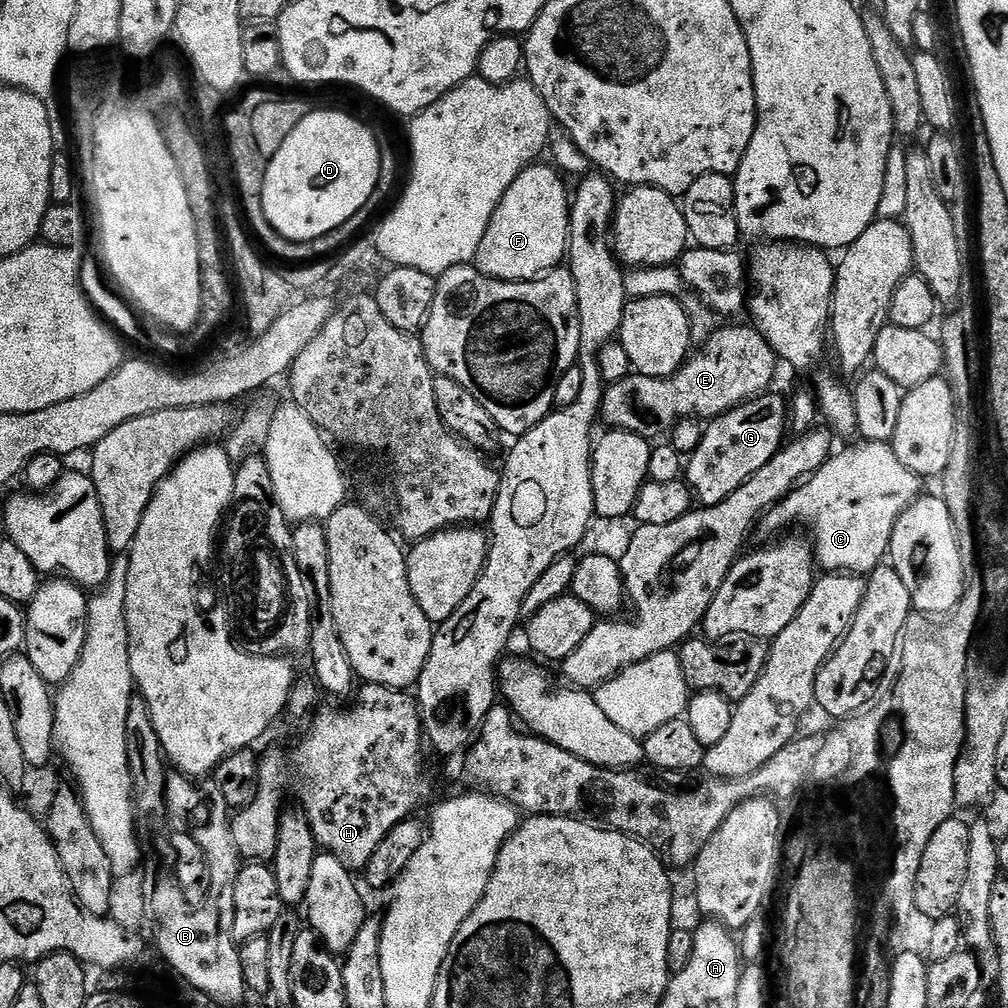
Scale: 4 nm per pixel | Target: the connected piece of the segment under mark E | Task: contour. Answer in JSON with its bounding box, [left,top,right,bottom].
[603,327,778,438]

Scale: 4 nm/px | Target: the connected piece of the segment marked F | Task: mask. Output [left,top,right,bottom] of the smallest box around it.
[474,162,570,280]

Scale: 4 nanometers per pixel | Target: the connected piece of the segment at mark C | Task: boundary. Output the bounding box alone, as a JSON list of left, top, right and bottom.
[758,440,922,574]

